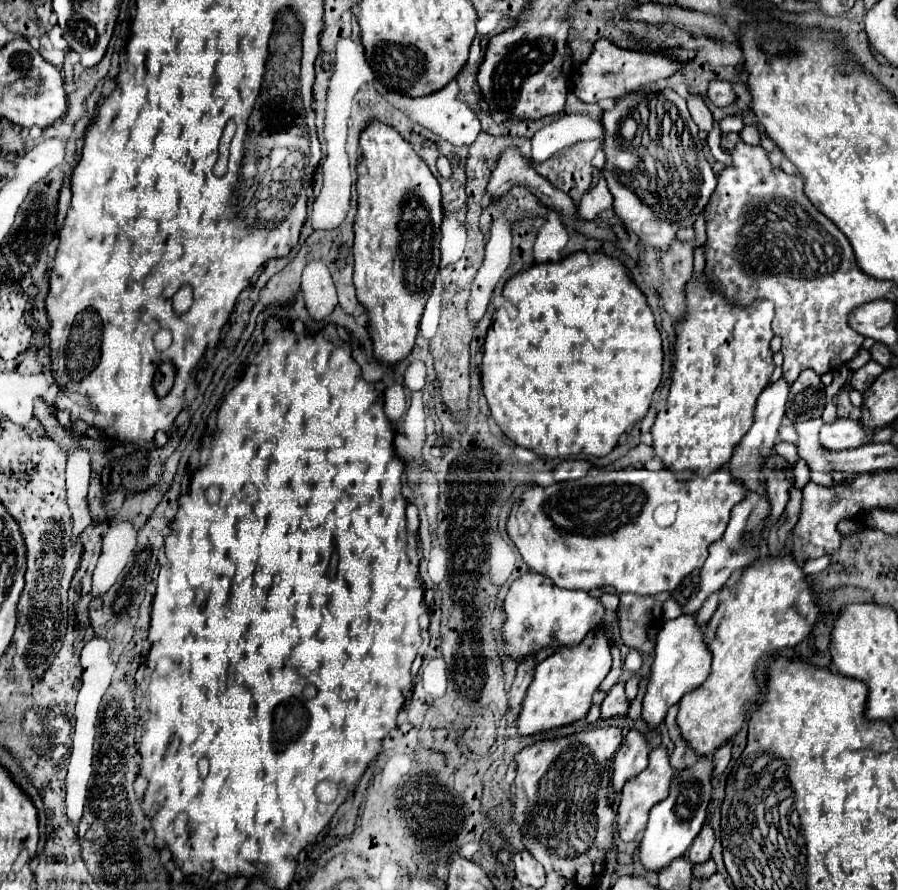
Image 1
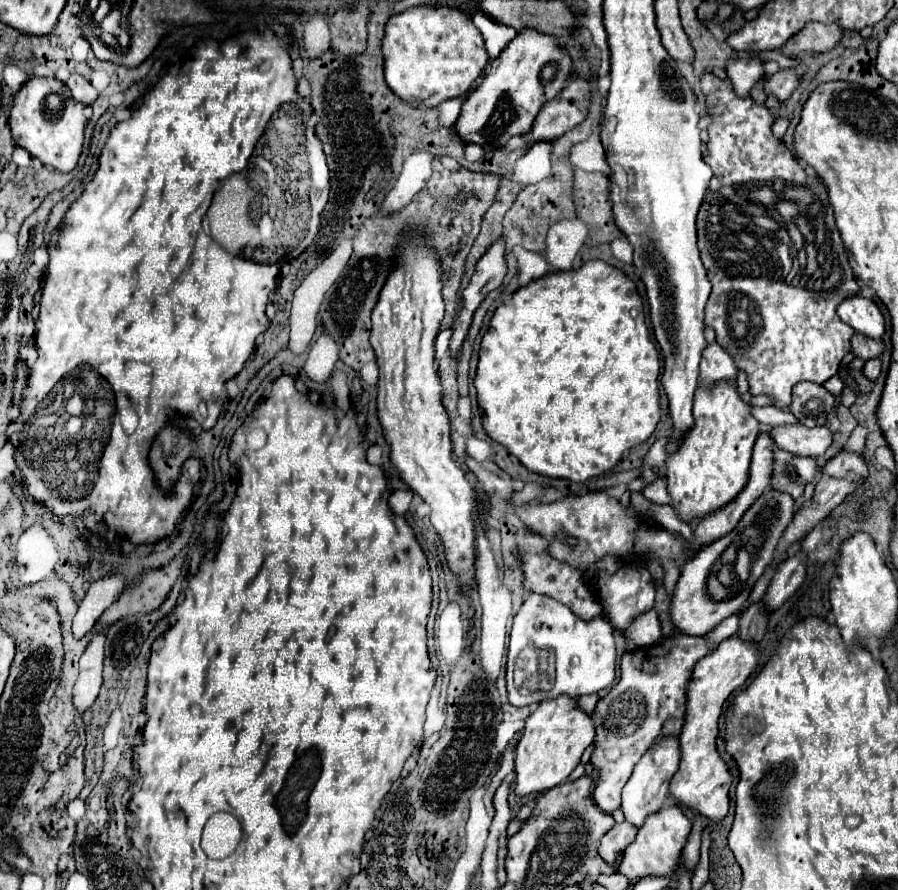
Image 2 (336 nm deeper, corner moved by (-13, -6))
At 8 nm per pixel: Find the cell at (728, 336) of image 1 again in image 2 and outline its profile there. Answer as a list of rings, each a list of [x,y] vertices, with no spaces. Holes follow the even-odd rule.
[[[718,382],[714,388],[698,388],[694,398],[694,428],[682,440],[678,452],[666,458],[668,494],[680,520],[692,524],[732,502],[748,482],[752,448],[758,438],[758,420],[742,402],[736,386]]]

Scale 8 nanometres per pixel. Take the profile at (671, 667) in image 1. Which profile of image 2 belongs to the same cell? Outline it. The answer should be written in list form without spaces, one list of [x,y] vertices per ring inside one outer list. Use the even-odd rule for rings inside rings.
[[[664,738],[660,744],[656,744],[652,750],[648,750],[640,762],[634,766],[634,772],[630,776],[630,780],[626,782],[624,790],[622,790],[622,812],[626,816],[626,820],[634,826],[640,828],[644,826],[644,820],[658,812],[668,798],[668,784],[672,780],[672,776],[678,770],[678,758],[680,758],[680,746],[678,746],[678,738]]]

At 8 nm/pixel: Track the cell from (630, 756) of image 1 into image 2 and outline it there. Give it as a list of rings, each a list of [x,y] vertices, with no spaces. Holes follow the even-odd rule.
[[[628,822],[616,824],[616,826],[600,840],[598,854],[606,860],[606,864],[616,866],[616,860],[622,856],[622,852],[626,850],[626,846],[634,842],[636,832],[638,832],[638,830],[636,830],[632,824],[628,824]]]

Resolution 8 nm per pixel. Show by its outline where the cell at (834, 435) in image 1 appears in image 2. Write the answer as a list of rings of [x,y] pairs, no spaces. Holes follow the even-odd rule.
[[[800,422],[782,424],[770,430],[778,448],[792,452],[796,456],[818,456],[828,450],[832,444],[832,432],[826,426],[808,428]]]

